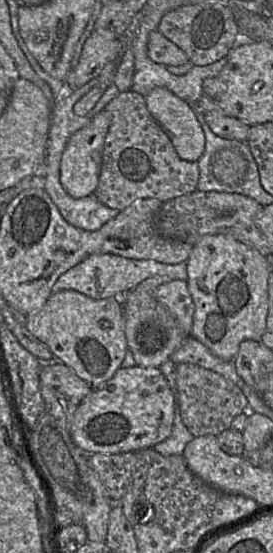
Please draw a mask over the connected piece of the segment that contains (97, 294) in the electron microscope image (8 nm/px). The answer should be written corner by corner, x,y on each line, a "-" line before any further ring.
92,254
83,261
63,273
52,286
52,294
63,290
75,290
92,299
106,299
110,297
120,297
123,304
123,295
134,289
139,283
153,276
166,275
171,279
187,281
187,263
164,264
155,260
128,259
114,254

